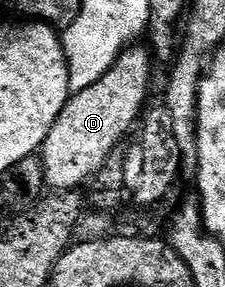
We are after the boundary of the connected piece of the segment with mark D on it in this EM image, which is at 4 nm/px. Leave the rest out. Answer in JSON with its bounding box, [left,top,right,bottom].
[40,43,152,191]

